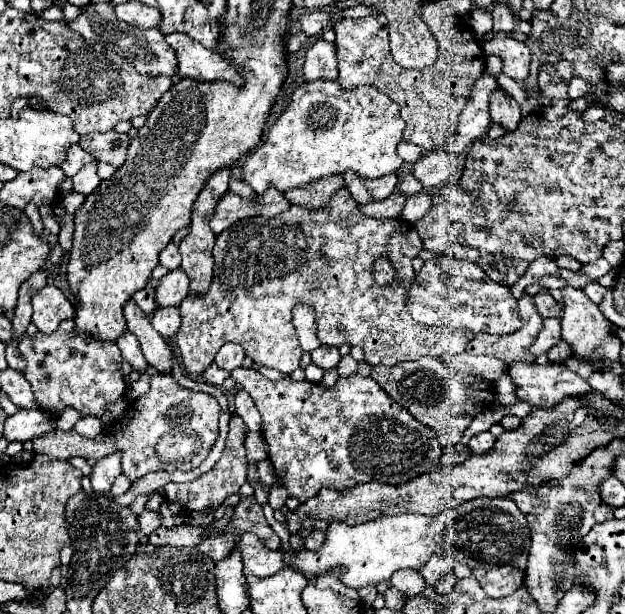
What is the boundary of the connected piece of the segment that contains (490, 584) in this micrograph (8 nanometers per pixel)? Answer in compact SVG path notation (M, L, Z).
M497 497L497 499L471 499L461 503L455 509L441 511L437 515L417 515L417 513L401 513L401 515L381 515L373 521L361 525L345 525L345 523L329 523L327 539L319 551L299 551L295 555L285 553L285 563L293 569L299 569L309 581L317 579L321 573L327 573L335 567L345 567L345 585L361 589L365 585L377 585L379 581L391 579L391 575L399 569L421 569L431 555L445 555L453 561L469 565L473 577L479 581L481 589L489 597L507 597L515 593L523 585L525 565L529 557L529 527L525 515L517 509L511 497Z

